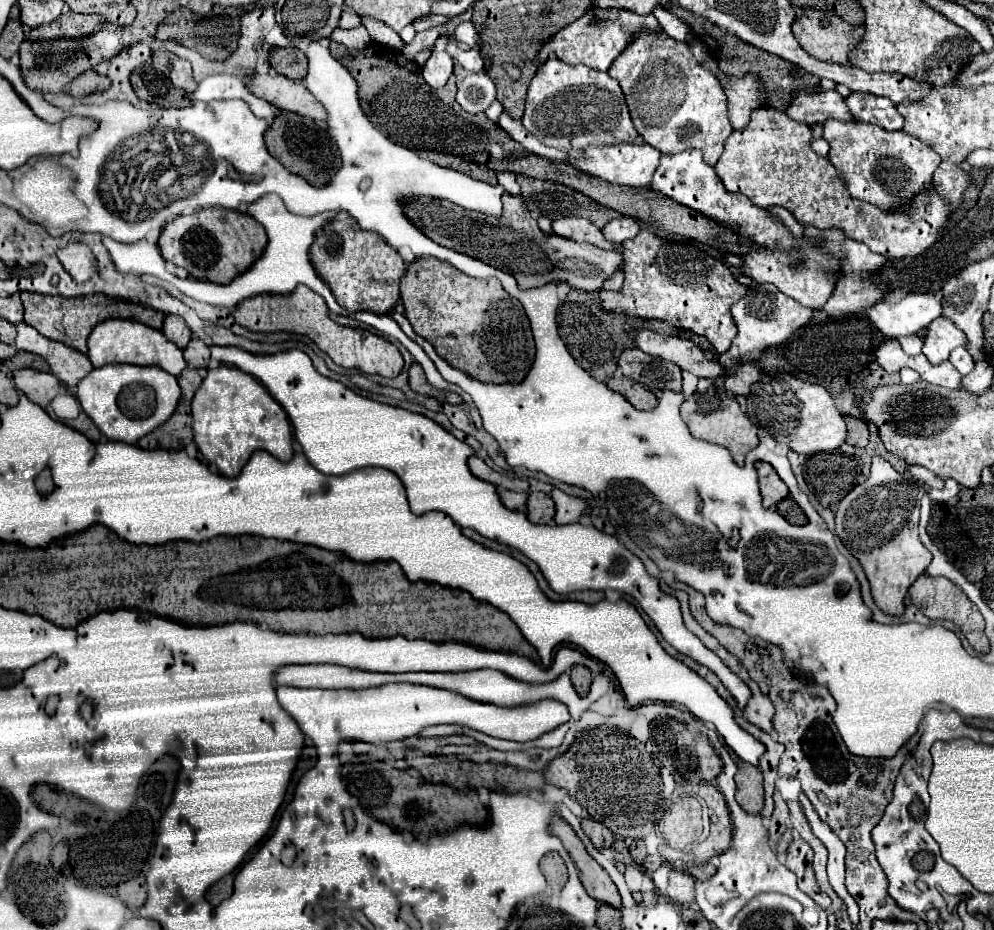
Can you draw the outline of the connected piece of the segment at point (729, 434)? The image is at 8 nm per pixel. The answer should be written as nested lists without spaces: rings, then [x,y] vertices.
[[[701,380],[699,386],[697,386],[697,392],[689,400],[683,402],[681,418],[689,426],[689,430],[691,430],[691,434],[695,438],[701,438],[701,440],[725,446],[739,466],[743,466],[747,452],[753,450],[759,444],[757,428],[741,412],[739,402],[735,398],[729,398],[727,392],[717,388],[715,382],[711,382],[711,380]]]

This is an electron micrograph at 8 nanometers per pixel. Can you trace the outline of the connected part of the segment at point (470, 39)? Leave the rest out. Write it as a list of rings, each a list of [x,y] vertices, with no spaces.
[[[461,22],[455,30],[455,38],[459,42],[467,42],[471,48],[481,48],[481,38],[471,22]]]

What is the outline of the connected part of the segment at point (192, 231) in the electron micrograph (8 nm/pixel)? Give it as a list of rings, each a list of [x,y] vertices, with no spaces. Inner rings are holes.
[[[203,208],[171,220],[159,238],[159,250],[167,262],[185,268],[193,278],[203,282],[227,284],[243,274],[265,250],[265,228],[249,214],[227,208]]]

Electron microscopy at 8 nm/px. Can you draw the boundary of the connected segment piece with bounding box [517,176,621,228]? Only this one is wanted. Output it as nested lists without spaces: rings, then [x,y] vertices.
[[[517,176],[521,186],[521,196],[531,214],[547,216],[549,220],[559,220],[567,216],[581,216],[591,220],[597,228],[603,228],[609,220],[619,218],[621,214],[615,210],[607,210],[591,198],[583,194],[575,194],[575,190],[567,190],[567,186],[559,186],[553,182],[533,180]]]

